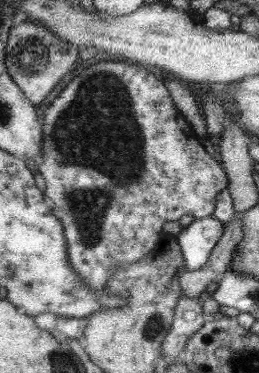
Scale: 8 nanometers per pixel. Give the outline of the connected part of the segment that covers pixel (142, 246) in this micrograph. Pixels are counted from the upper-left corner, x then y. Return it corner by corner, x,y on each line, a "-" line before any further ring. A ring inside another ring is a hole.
103,61
103,63
97,63
95,69
85,69
45,109
42,120
42,131
44,133
47,131
47,133
45,133
45,138
43,139
43,164
40,166
39,172
43,176
47,186
45,192
47,198
52,203
54,214
62,220
63,227
65,227
66,242
69,244
70,265
78,273
79,278
91,290
97,292
97,295
103,294
106,282
109,282
110,277
116,273
116,268
121,268
126,264
133,264
147,258
150,250
153,250
158,245
158,241
163,235
161,231
164,223
167,223
167,221
177,221
183,215
193,215
195,220
213,217
218,194
230,186
226,170
223,169
218,158
211,157
204,148
204,145
199,143
199,139
195,137
195,133
189,127
189,123
175,109
175,105
173,105
173,101
169,97
169,91
165,89
165,85
157,77
153,77
149,71
141,69
140,66
135,67
135,65
127,65
127,63
-
89,125
99,125
99,133
93,127
89,127

